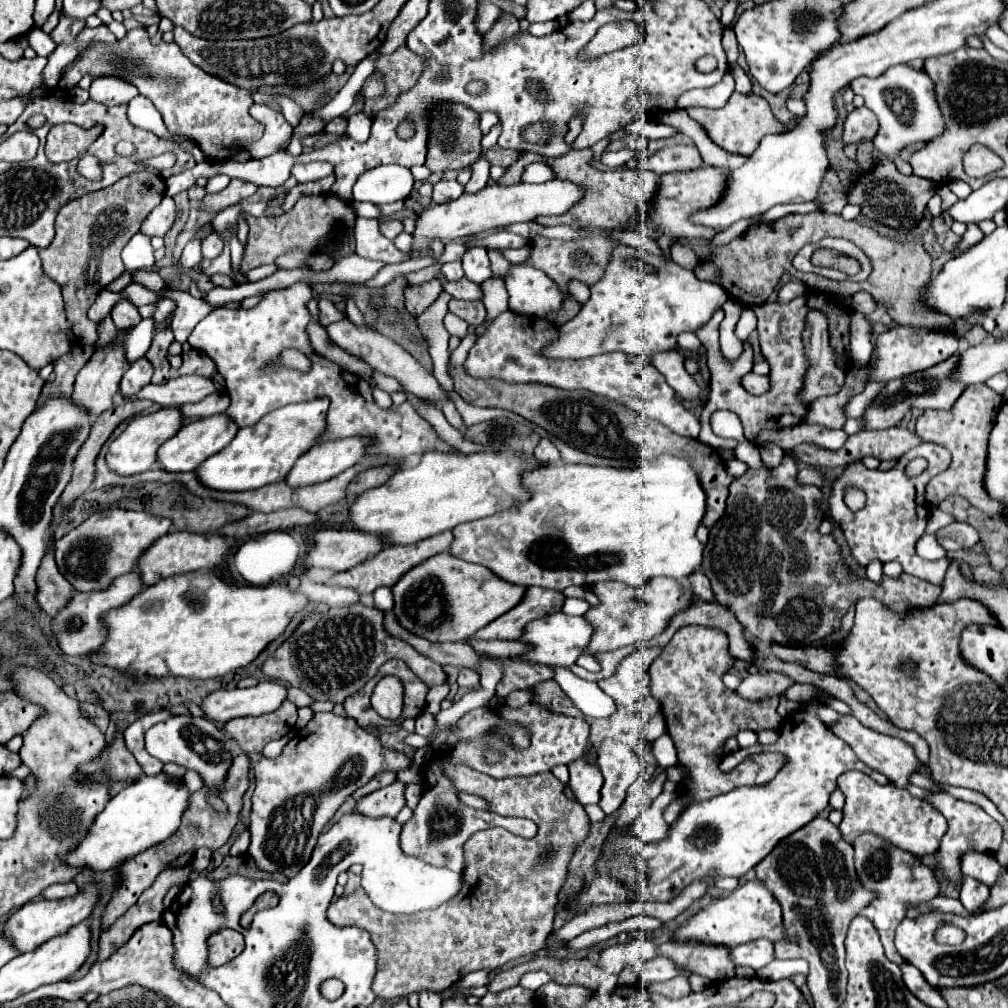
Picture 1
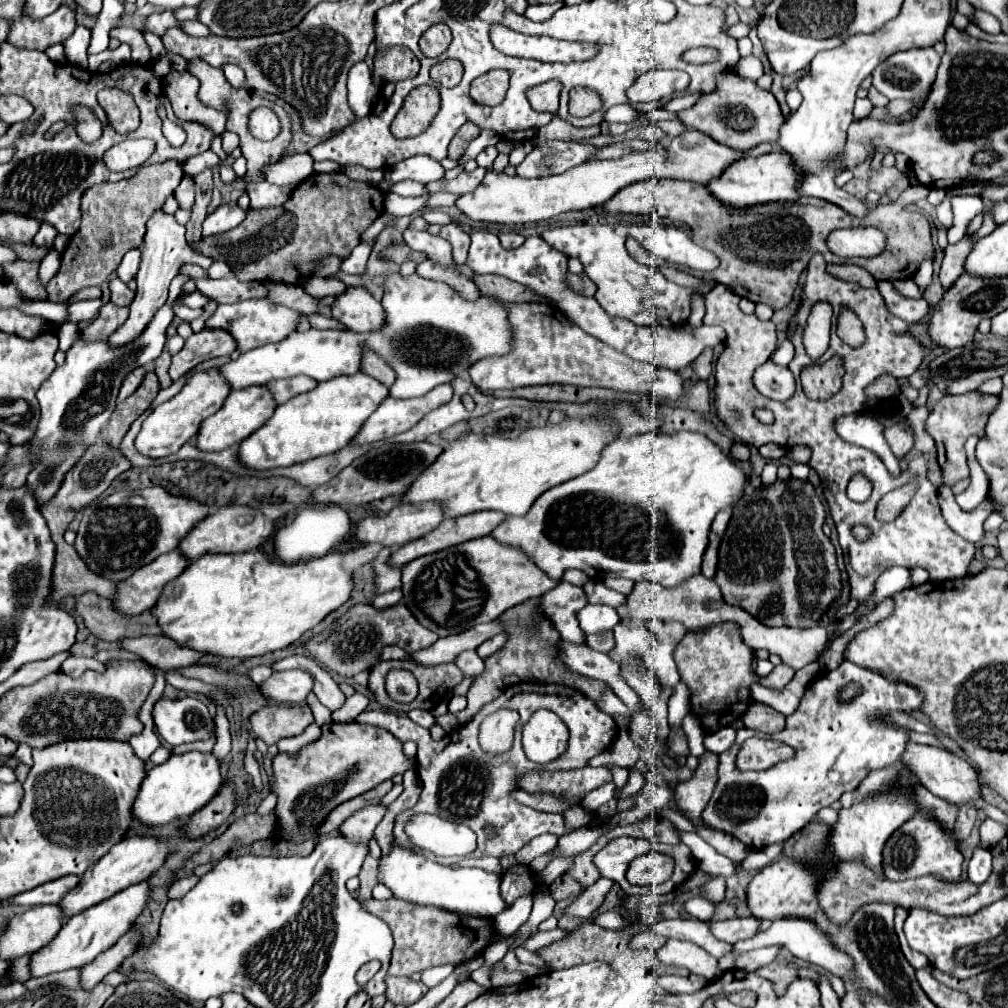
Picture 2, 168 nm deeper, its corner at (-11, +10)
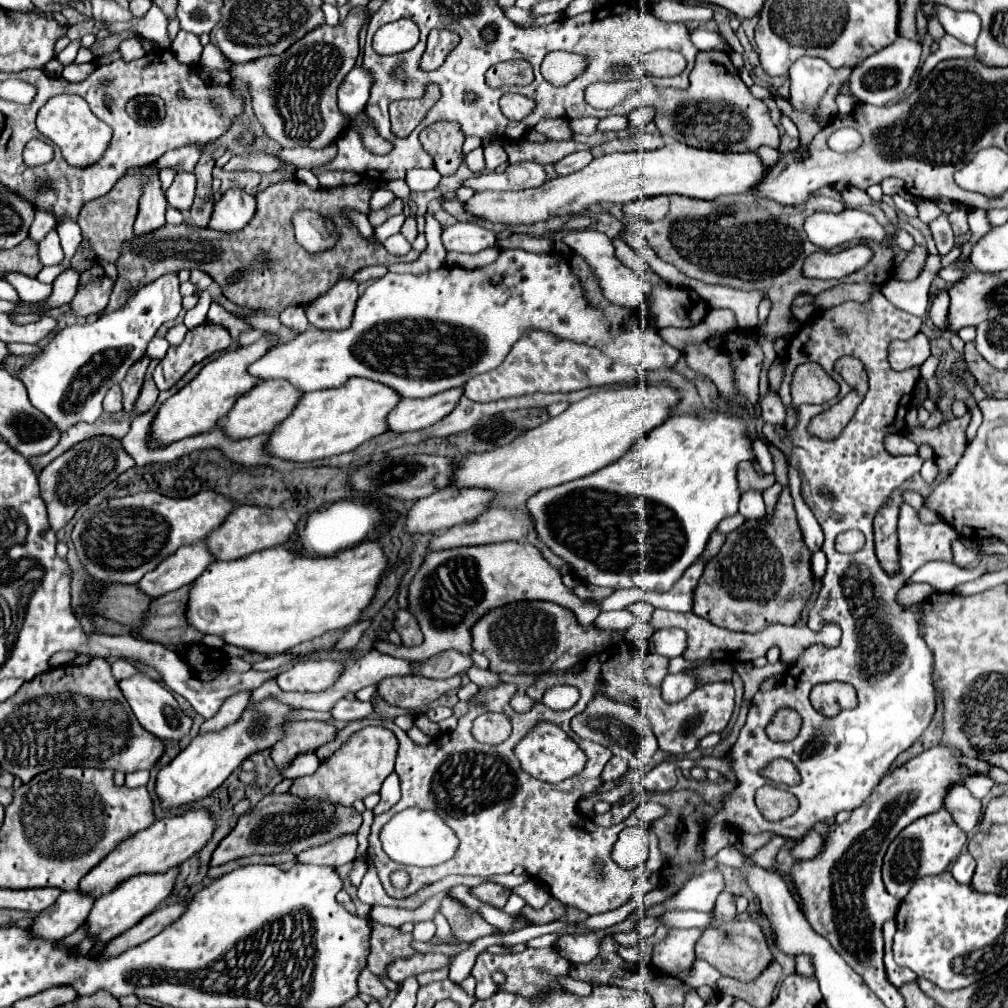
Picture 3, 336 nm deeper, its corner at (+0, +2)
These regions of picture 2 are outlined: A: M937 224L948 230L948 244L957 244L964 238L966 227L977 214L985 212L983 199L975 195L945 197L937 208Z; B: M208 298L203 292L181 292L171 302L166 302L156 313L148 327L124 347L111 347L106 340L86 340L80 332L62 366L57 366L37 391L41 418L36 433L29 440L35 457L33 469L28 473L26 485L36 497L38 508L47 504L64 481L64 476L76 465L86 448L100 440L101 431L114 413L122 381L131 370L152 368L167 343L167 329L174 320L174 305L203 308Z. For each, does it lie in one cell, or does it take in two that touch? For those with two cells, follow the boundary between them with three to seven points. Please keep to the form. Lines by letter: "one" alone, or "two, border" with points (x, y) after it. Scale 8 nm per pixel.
A: two, border (950, 198), (952, 224), (947, 229)
B: one

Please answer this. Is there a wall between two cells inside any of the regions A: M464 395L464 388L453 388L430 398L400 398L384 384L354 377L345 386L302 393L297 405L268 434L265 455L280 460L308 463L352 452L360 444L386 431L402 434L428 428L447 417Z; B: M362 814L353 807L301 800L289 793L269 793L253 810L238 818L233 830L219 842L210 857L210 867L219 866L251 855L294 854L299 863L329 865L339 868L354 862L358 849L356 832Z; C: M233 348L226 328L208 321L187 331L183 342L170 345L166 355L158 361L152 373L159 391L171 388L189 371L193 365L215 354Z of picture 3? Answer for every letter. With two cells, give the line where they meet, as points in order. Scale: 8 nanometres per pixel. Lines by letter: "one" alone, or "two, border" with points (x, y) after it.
A: two, border (400, 398), (384, 417), (387, 430)
B: two, border (355, 833), (342, 833), (324, 843), (308, 847), (295, 856)
C: one

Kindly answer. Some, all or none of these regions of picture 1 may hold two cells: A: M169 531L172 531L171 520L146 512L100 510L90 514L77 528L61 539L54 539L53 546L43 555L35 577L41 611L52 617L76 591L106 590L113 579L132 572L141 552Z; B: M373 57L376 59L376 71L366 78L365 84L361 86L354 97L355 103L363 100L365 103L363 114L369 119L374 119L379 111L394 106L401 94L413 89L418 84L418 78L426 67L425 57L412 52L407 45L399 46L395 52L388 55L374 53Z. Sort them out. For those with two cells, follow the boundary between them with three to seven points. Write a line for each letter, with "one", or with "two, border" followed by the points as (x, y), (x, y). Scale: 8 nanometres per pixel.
A: two, border (53, 546), (53, 558), (57, 569), (75, 591)
B: two, border (376, 71), (384, 79), (384, 93), (381, 97), (366, 99), (363, 102)

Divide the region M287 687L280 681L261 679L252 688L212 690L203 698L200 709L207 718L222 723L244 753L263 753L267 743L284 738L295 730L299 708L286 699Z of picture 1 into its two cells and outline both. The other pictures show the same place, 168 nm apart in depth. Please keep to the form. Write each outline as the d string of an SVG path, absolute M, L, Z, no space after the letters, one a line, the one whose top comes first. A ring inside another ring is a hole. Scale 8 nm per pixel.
M261 679L252 688L212 690L203 698L200 709L207 718L222 724L233 718L262 716L281 706L287 697L287 687L280 681Z
M286 699L276 711L257 717L233 718L223 725L244 753L263 753L267 743L284 738L295 730L298 709Z

